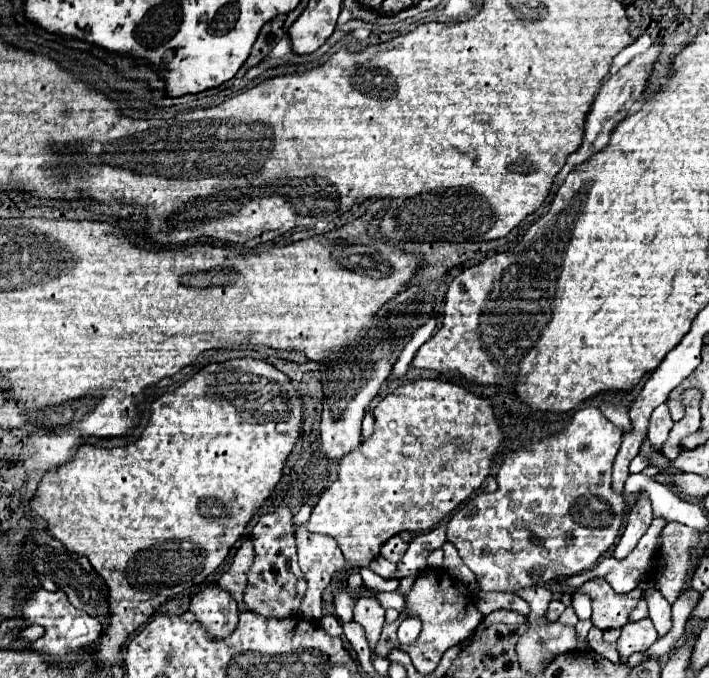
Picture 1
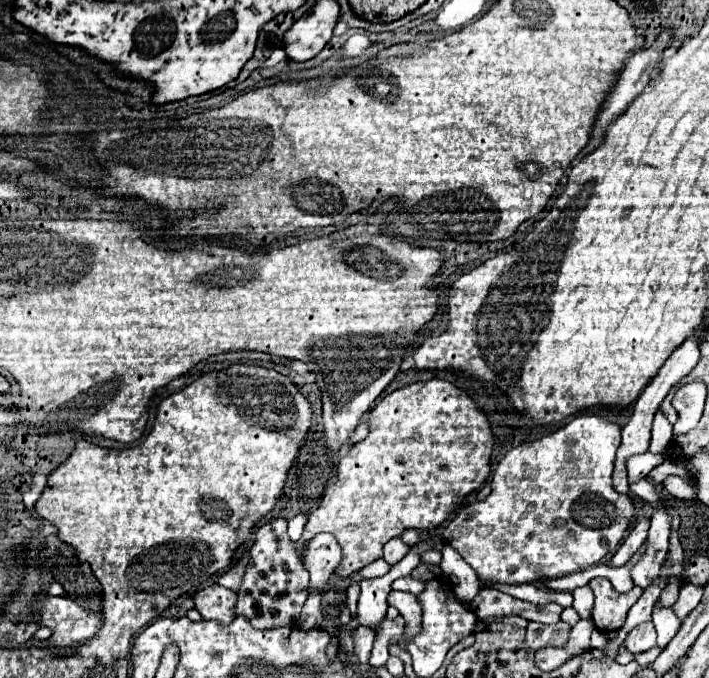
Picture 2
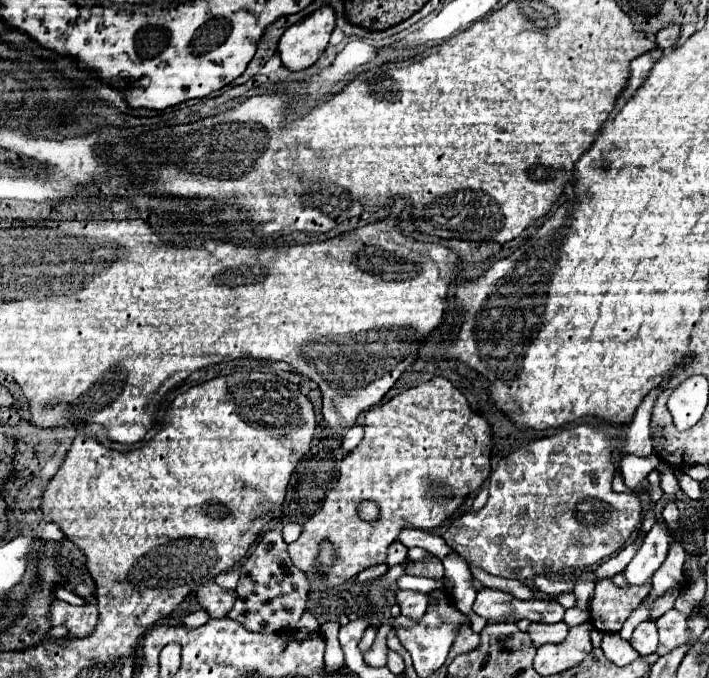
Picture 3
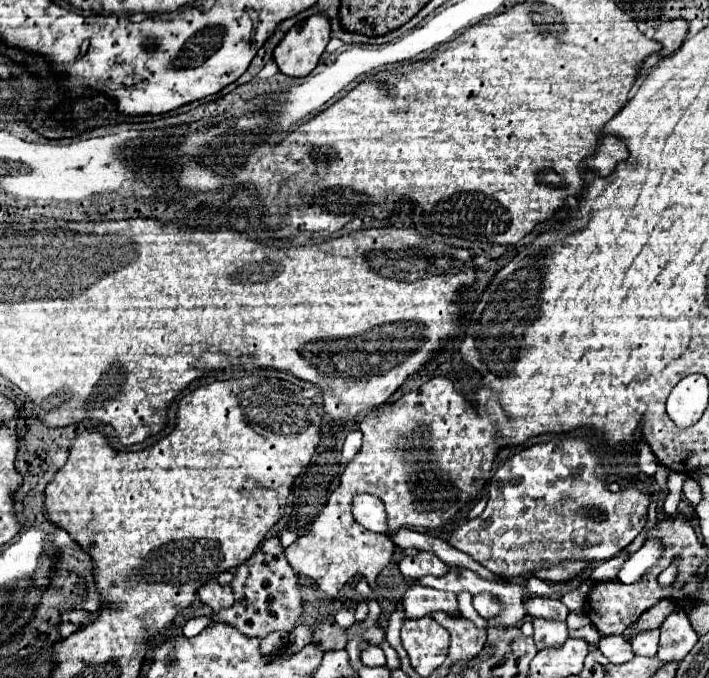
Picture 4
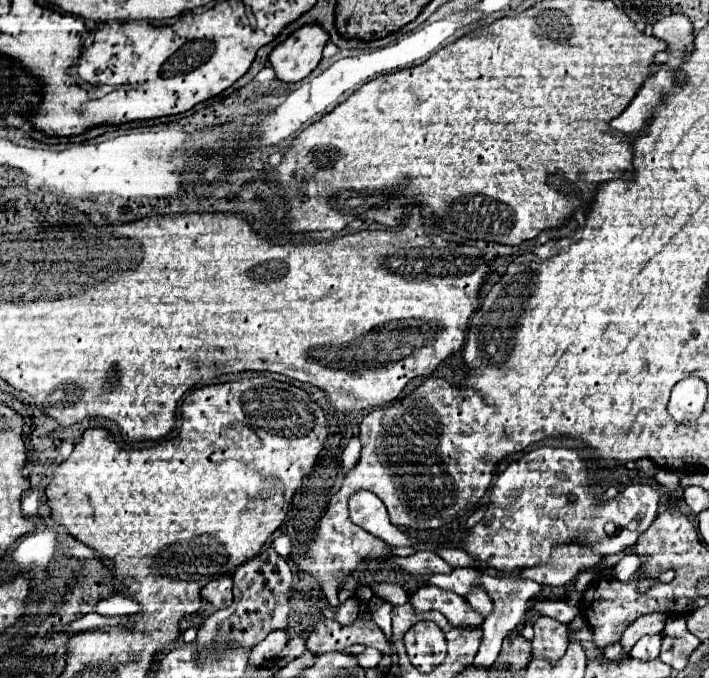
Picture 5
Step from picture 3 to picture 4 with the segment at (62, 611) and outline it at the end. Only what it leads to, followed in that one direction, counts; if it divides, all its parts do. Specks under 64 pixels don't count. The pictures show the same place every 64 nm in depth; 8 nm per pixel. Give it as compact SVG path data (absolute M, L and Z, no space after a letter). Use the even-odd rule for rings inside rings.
M70 610L70 612L64 612L60 618L62 618L62 622L72 622L72 624L88 626L90 622L96 620L96 614L90 614L86 610Z

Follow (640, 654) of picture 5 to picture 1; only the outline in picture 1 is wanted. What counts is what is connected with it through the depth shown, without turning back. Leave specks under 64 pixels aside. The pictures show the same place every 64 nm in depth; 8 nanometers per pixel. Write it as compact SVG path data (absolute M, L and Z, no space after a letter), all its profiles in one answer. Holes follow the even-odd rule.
M644 618L640 622L629 622L622 628L622 636L618 638L620 656L628 658L634 652L644 652L656 642L656 638L658 638L658 634L656 634L650 618Z

